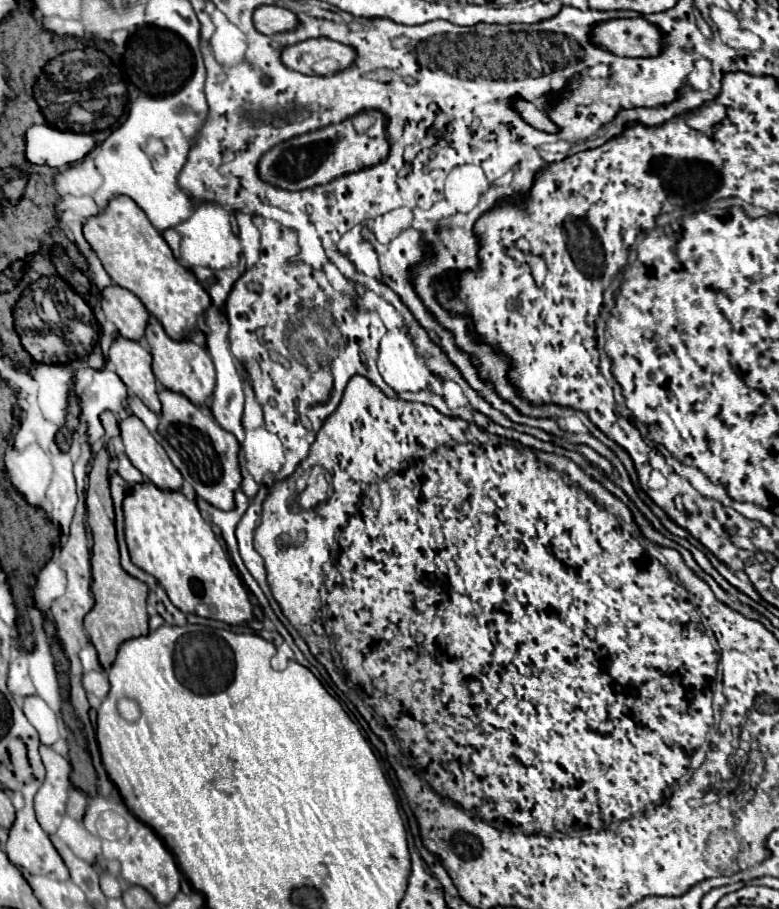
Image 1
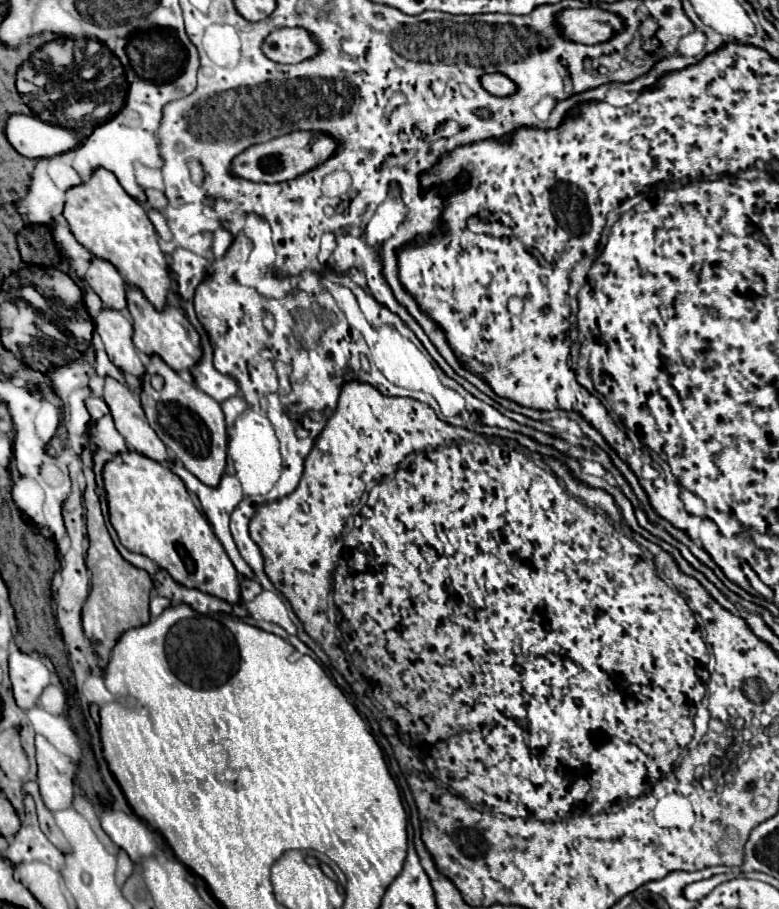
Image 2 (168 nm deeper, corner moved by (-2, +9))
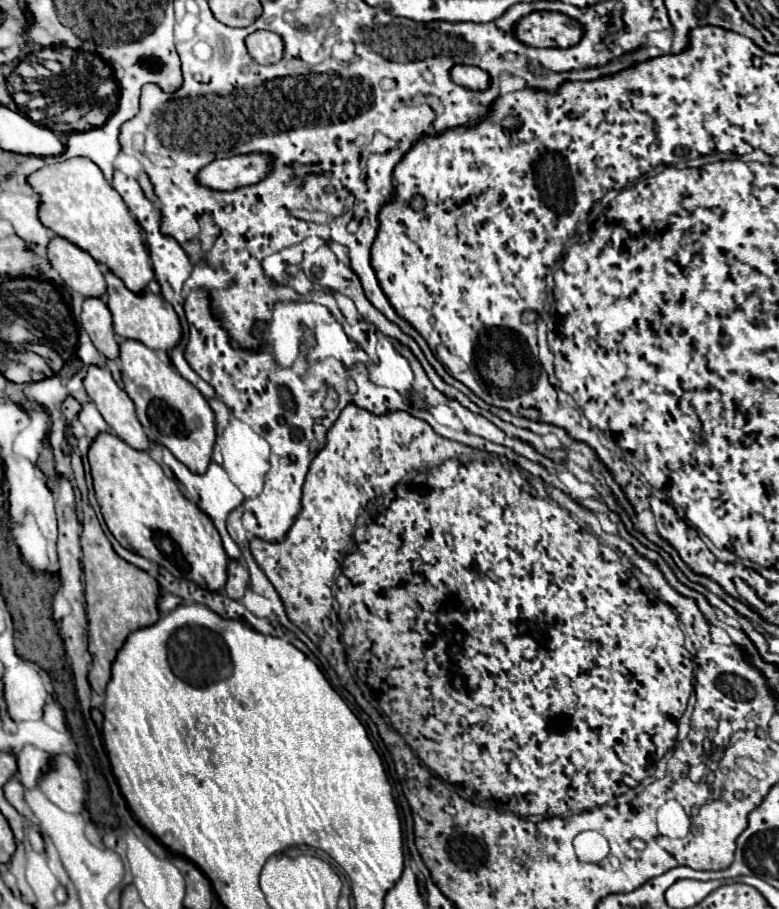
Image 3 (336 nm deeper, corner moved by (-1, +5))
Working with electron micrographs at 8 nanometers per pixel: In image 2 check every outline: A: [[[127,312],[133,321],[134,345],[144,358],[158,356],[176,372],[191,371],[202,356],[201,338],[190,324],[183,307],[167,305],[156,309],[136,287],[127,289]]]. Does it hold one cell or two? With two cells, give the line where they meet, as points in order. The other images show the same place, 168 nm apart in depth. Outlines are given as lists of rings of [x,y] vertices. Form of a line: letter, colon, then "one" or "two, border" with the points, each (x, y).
A: one

